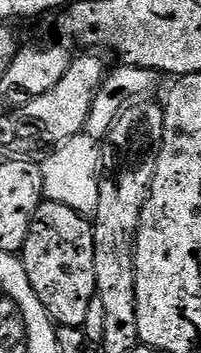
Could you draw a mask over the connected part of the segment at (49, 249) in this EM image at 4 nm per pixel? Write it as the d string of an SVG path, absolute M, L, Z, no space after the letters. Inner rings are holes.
M44 201L36 209L20 258L36 297L40 297L57 326L85 328L90 302L98 293L93 222L87 216L68 209L68 205Z

